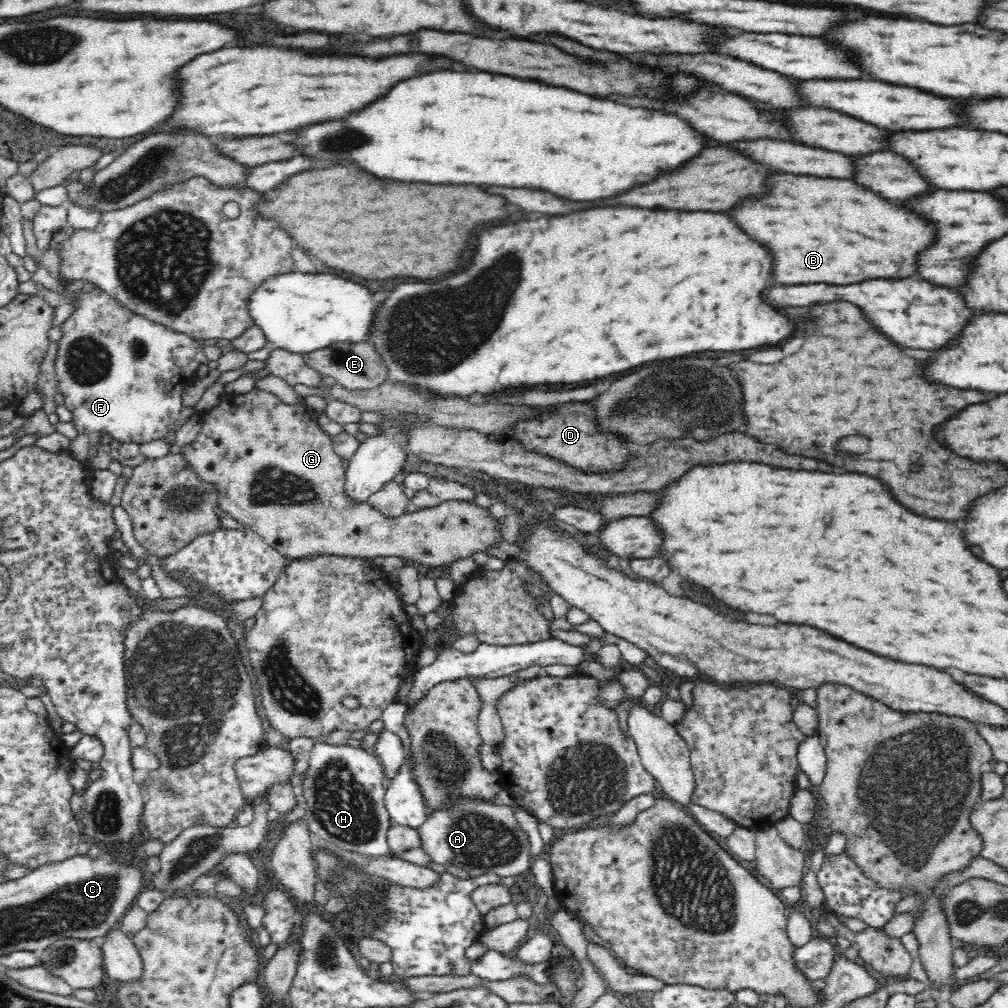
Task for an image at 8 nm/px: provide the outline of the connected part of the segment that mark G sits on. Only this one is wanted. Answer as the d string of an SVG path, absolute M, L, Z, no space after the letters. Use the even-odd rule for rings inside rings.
M258 387L245 391L244 394L238 396L222 396L220 404L214 406L212 410L208 410L202 416L202 428L198 432L196 439L180 448L180 457L184 459L188 468L192 469L192 476L200 479L203 484L212 488L213 496L216 497L216 506L220 510L224 510L227 516L231 516L245 528L248 528L259 535L270 545L276 547L282 554L293 559L300 559L304 556L316 555L332 555L334 557L356 557L364 559L373 559L376 556L402 556L403 558L418 561L423 565L436 567L437 565L449 565L457 559L471 556L477 550L484 550L486 544L490 544L494 540L494 536L499 536L498 531L494 529L494 521L486 511L486 508L478 507L472 502L445 502L435 506L434 509L418 509L412 513L404 512L397 516L389 517L382 514L367 499L355 498L347 490L347 474L346 469L342 466L343 458L340 458L332 446L332 439L318 424L317 416L308 410L304 397L300 396L298 402L285 403L275 391L262 390Z

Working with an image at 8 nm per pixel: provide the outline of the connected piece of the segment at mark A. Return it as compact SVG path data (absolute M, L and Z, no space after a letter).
M460 801L456 805L452 805L449 811L436 812L430 814L427 817L426 822L419 828L419 833L421 834L421 839L423 842L423 849L431 856L431 860L437 862L440 865L450 865L467 871L470 877L476 877L482 874L493 873L496 877L515 877L517 875L522 875L530 866L529 860L531 860L530 855L530 843L528 842L528 836L522 831L522 829L517 825L517 821L514 817L513 808L502 806L500 804L477 804L477 802L472 801Z

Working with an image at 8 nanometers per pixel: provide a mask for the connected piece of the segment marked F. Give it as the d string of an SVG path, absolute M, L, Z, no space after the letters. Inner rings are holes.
M88 288L84 294L80 294L73 299L76 310L62 324L63 336L60 338L57 346L54 366L59 392L64 396L65 405L73 412L75 428L79 434L90 434L90 432L108 434L110 438L113 438L114 444L124 442L147 443L163 438L173 428L174 422L183 408L181 401L183 388L195 382L198 364L206 361L201 350L202 346L187 334L168 330L161 324L152 322L139 314L129 311L125 307L120 306L116 299L106 295L104 292L100 292L100 290Z

